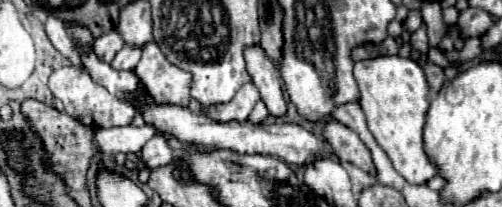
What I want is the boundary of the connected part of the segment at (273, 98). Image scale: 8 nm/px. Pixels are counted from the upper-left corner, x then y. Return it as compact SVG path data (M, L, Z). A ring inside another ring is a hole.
M250 47L244 51L248 73L252 77L252 83L258 87L262 101L268 107L268 113L272 117L284 117L286 115L286 101L282 95L282 83L278 77L278 69L272 65L270 59L266 59L264 51L260 47Z

